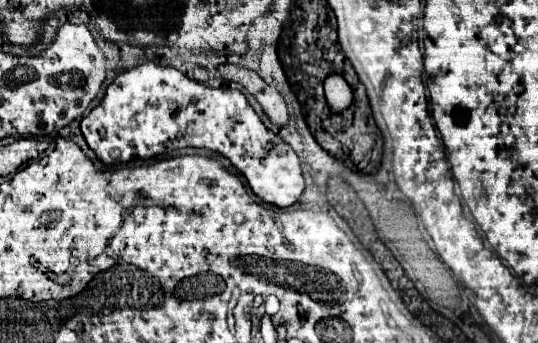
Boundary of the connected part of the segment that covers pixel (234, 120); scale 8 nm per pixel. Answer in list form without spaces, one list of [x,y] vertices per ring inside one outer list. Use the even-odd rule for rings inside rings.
[[[151,61],[119,73],[115,77],[115,81],[107,87],[107,93],[101,99],[101,103],[95,109],[91,109],[89,115],[85,115],[81,119],[81,131],[83,131],[87,145],[97,153],[97,157],[105,165],[129,163],[135,157],[149,159],[149,157],[165,153],[167,149],[205,147],[205,149],[219,151],[221,155],[225,155],[247,177],[253,193],[271,205],[289,207],[301,197],[301,193],[305,189],[297,153],[279,135],[275,135],[261,123],[261,119],[251,109],[251,105],[247,103],[247,99],[241,91],[211,89],[205,85],[195,85],[195,81],[187,79],[177,69],[161,67]],[[193,97],[199,99],[195,105],[189,101]]]

